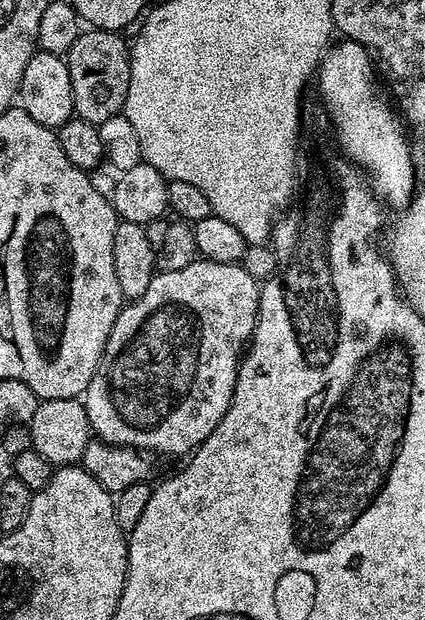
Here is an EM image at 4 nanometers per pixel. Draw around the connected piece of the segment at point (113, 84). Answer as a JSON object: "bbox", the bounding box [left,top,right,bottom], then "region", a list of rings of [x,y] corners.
{"bbox":[66,30,131,126],"region":[[[83,30],[66,52],[69,82],[73,82],[75,116],[96,126],[123,112],[129,94],[131,49],[118,32]]]}

